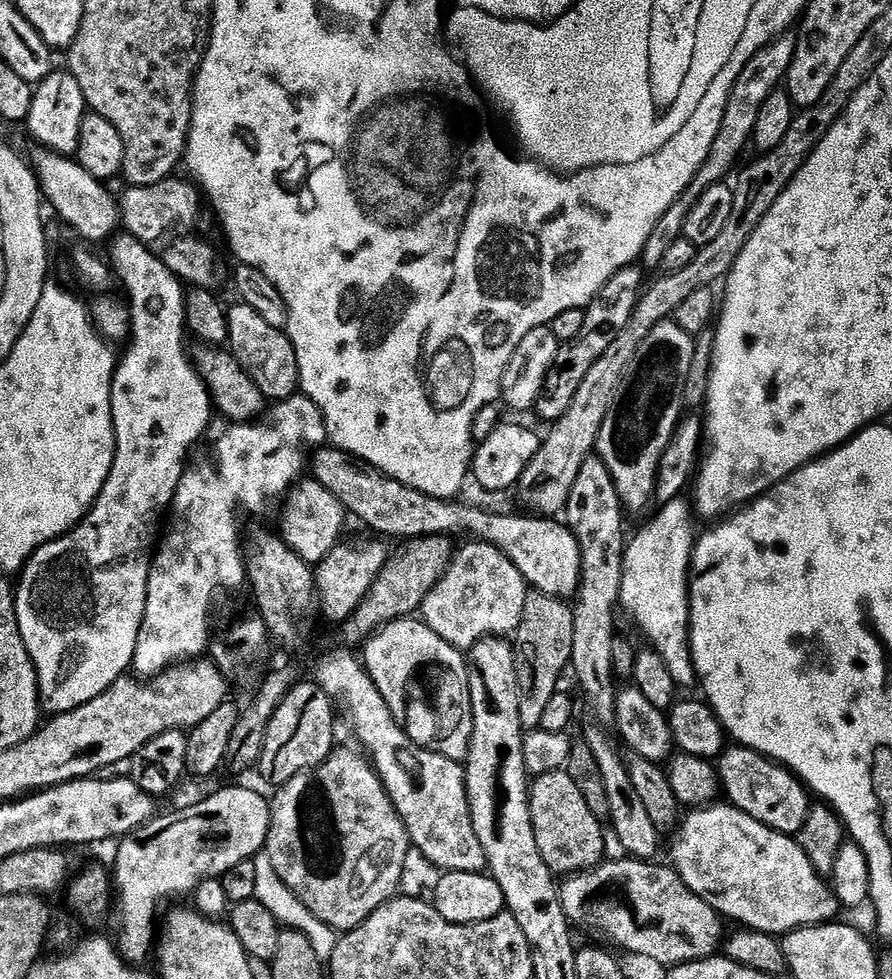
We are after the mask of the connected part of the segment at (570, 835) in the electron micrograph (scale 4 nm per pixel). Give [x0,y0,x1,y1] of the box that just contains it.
[529,772,606,874]

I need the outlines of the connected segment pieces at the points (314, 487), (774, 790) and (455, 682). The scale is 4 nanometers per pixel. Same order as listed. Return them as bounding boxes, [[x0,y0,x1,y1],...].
[[279,478,346,566],[718,746,810,834],[362,618,472,761]]

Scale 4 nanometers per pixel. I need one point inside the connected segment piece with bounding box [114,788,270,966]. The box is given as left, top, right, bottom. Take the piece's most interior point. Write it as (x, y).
(157, 861)

